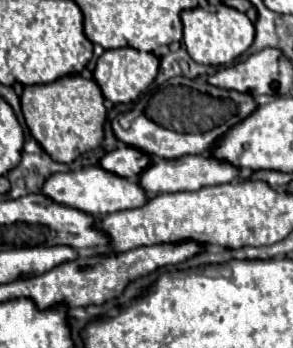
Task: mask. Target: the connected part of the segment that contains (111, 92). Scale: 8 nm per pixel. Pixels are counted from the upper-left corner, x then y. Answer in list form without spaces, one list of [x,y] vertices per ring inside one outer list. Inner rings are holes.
[[[121,47],[121,49],[107,49],[95,65],[93,79],[97,81],[99,89],[103,91],[105,99],[113,103],[127,103],[139,97],[155,79],[159,69],[159,59],[153,53],[141,53],[133,47]]]

